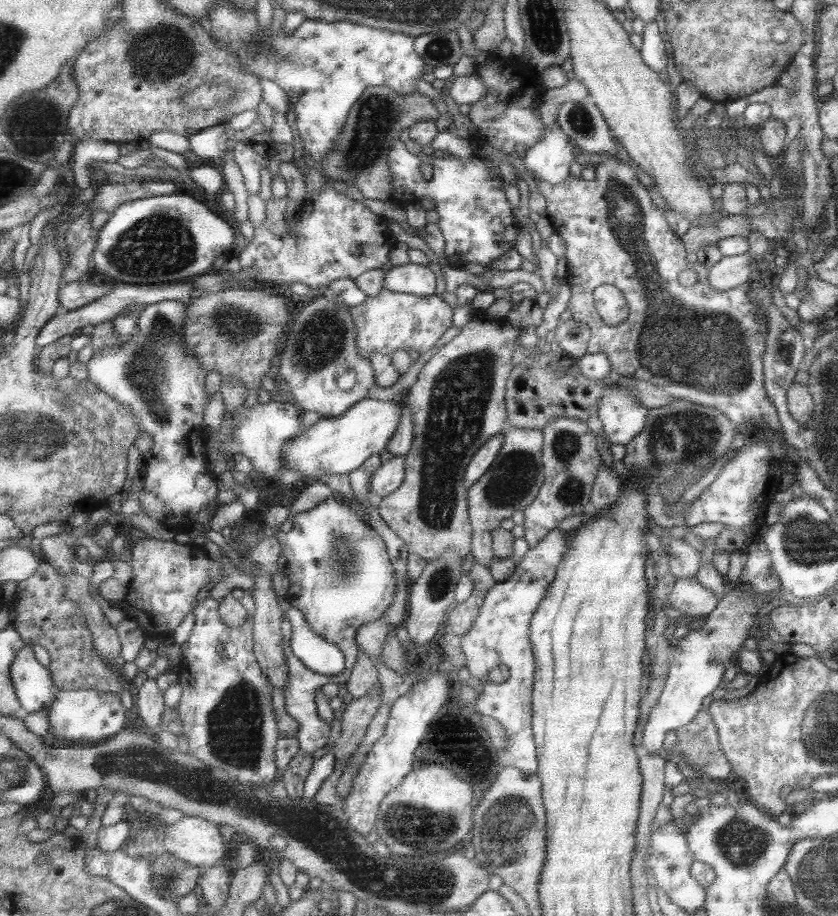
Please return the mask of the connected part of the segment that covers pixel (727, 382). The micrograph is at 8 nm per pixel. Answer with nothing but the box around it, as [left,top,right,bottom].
[533,156,787,447]

